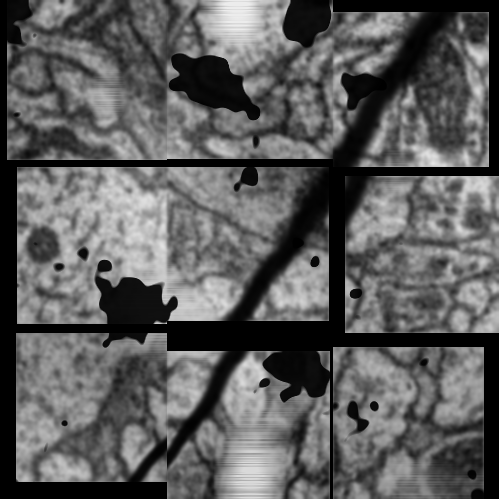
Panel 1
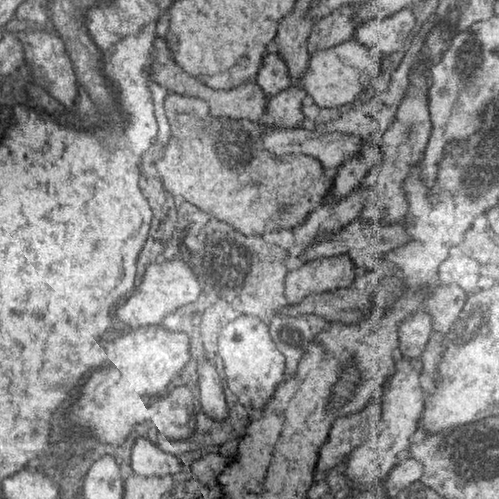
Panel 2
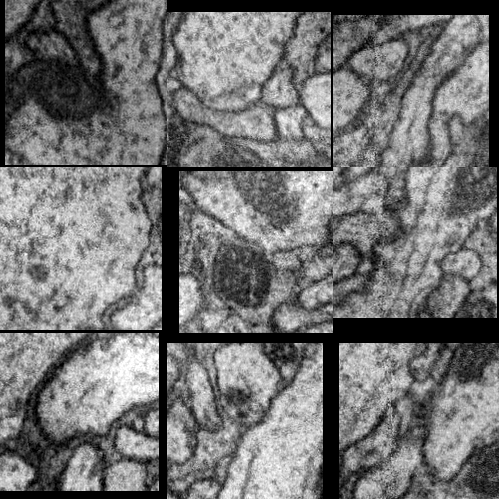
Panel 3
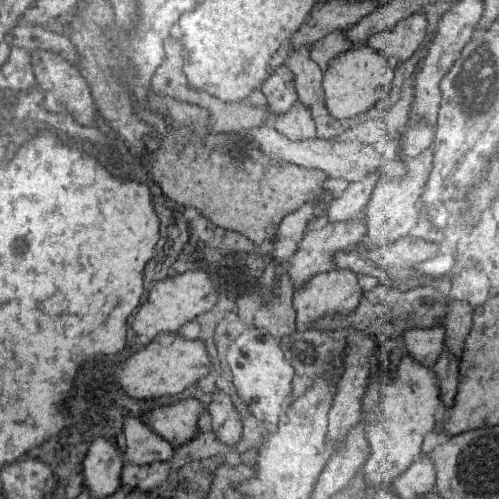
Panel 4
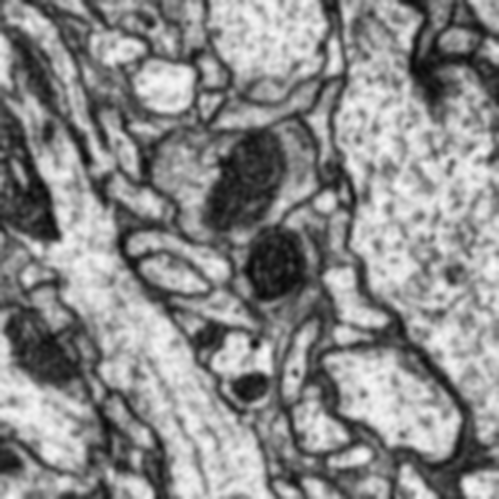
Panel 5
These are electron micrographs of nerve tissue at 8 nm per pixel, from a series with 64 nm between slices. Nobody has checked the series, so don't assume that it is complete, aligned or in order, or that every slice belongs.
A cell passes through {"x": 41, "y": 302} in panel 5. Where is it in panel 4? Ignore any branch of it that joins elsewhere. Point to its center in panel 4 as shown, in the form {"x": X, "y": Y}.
{"x": 459, "y": 323}

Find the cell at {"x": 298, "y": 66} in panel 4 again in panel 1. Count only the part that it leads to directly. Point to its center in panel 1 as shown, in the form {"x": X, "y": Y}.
{"x": 333, "y": 130}

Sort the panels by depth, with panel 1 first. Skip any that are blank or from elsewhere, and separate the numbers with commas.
1, 4, 2, 3, 5

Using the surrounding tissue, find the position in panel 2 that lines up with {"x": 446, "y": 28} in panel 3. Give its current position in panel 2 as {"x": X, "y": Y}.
{"x": 448, "y": 3}

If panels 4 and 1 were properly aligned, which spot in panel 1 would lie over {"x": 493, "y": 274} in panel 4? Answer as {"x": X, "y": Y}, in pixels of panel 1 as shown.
{"x": 492, "y": 275}

